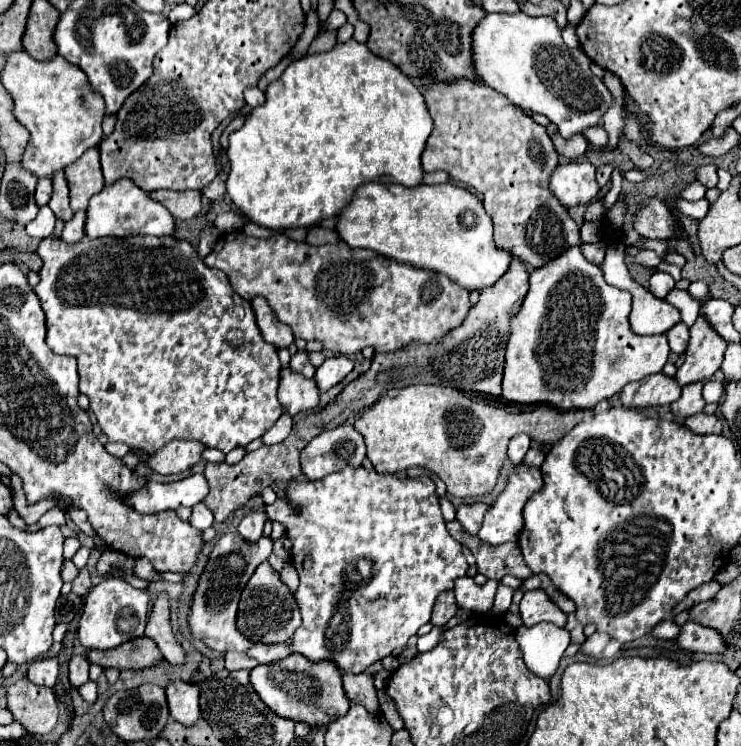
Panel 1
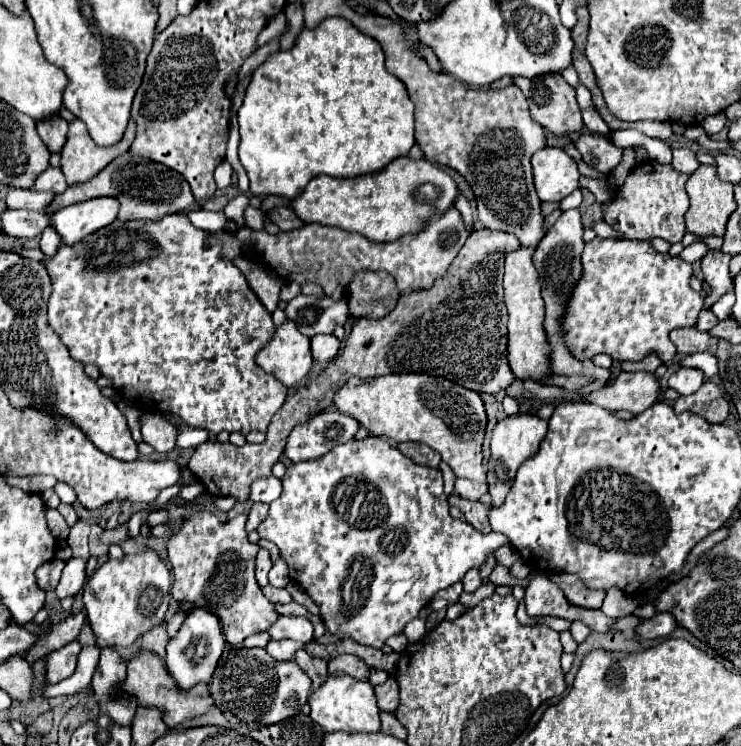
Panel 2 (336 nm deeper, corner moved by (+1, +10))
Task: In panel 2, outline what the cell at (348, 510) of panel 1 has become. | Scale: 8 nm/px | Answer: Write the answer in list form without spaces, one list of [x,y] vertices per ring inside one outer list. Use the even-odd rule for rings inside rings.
[[[368,436],[364,440],[348,440],[346,444],[334,446],[326,456],[316,458],[316,460],[306,460],[302,464],[292,464],[286,470],[286,476],[282,478],[282,494],[278,500],[274,500],[270,504],[270,514],[268,518],[258,526],[256,530],[260,534],[260,538],[270,540],[278,546],[282,560],[288,564],[288,576],[292,582],[296,582],[300,588],[304,588],[304,592],[320,606],[322,610],[322,618],[326,628],[330,630],[330,634],[336,634],[338,638],[354,638],[356,642],[364,644],[364,646],[372,646],[372,648],[382,648],[384,642],[394,636],[400,634],[404,630],[404,626],[414,620],[418,616],[418,612],[434,598],[434,594],[438,590],[444,590],[448,586],[452,586],[454,582],[460,582],[464,578],[464,574],[470,568],[480,568],[480,564],[486,560],[486,556],[490,552],[496,552],[500,546],[510,544],[506,540],[506,536],[500,536],[498,532],[490,532],[490,534],[480,534],[478,530],[474,530],[468,522],[456,520],[450,516],[450,504],[448,504],[448,496],[444,494],[444,484],[442,484],[442,472],[438,468],[430,468],[430,466],[420,466],[414,464],[408,456],[404,456],[396,446],[392,446],[386,438],[380,436]]]

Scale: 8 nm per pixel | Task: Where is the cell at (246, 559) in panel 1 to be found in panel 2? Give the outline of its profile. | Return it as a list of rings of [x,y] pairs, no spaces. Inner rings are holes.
[[[200,510],[184,516],[184,522],[166,542],[168,560],[172,564],[174,586],[172,596],[182,602],[192,602],[194,606],[208,608],[222,622],[222,632],[228,644],[240,644],[250,634],[268,630],[278,612],[274,604],[262,594],[254,578],[254,558],[260,550],[252,544],[246,534],[246,514],[238,514],[232,520],[218,520],[214,512]]]

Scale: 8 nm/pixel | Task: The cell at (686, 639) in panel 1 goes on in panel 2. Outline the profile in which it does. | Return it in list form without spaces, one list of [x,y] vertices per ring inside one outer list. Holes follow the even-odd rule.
[[[658,612],[654,614],[650,620],[642,620],[642,624],[636,628],[636,634],[640,638],[662,638],[662,636],[668,636],[672,634],[674,630],[674,618],[670,618],[666,612]]]

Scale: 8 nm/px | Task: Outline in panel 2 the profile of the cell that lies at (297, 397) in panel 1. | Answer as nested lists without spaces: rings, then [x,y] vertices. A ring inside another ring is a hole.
[[[284,320],[270,342],[256,354],[256,364],[282,380],[288,388],[296,386],[312,368],[310,338],[304,336],[292,320]]]

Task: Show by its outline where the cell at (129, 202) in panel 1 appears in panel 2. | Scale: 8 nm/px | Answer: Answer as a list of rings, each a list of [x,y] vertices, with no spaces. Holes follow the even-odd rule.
[[[94,198],[54,212],[50,216],[50,226],[60,234],[66,246],[74,246],[92,232],[114,222],[116,214],[118,202],[114,198]]]

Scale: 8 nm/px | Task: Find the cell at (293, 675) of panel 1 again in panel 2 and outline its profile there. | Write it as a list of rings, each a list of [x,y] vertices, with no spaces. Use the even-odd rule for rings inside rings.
[[[270,640],[266,646],[266,652],[276,660],[292,660],[294,652],[300,648],[294,640]]]

